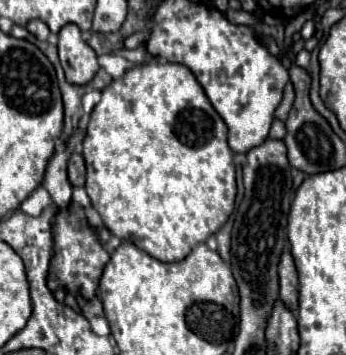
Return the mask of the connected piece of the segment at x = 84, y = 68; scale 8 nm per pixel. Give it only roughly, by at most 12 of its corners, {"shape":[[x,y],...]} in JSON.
{"shape":[[75,24],[59,30],[59,58],[71,84],[99,70]]}

